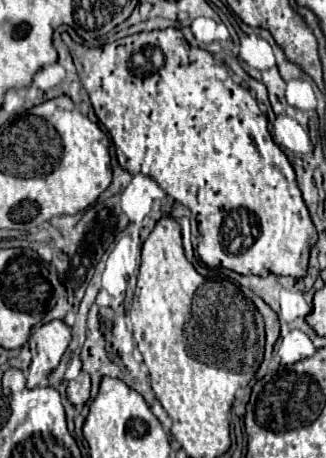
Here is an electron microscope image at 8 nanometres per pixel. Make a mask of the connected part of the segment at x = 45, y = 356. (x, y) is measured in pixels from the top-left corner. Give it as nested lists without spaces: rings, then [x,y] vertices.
[[[52,320],[32,330],[28,341],[32,362],[28,372],[28,388],[36,388],[58,366],[70,344],[70,328],[62,320]]]

